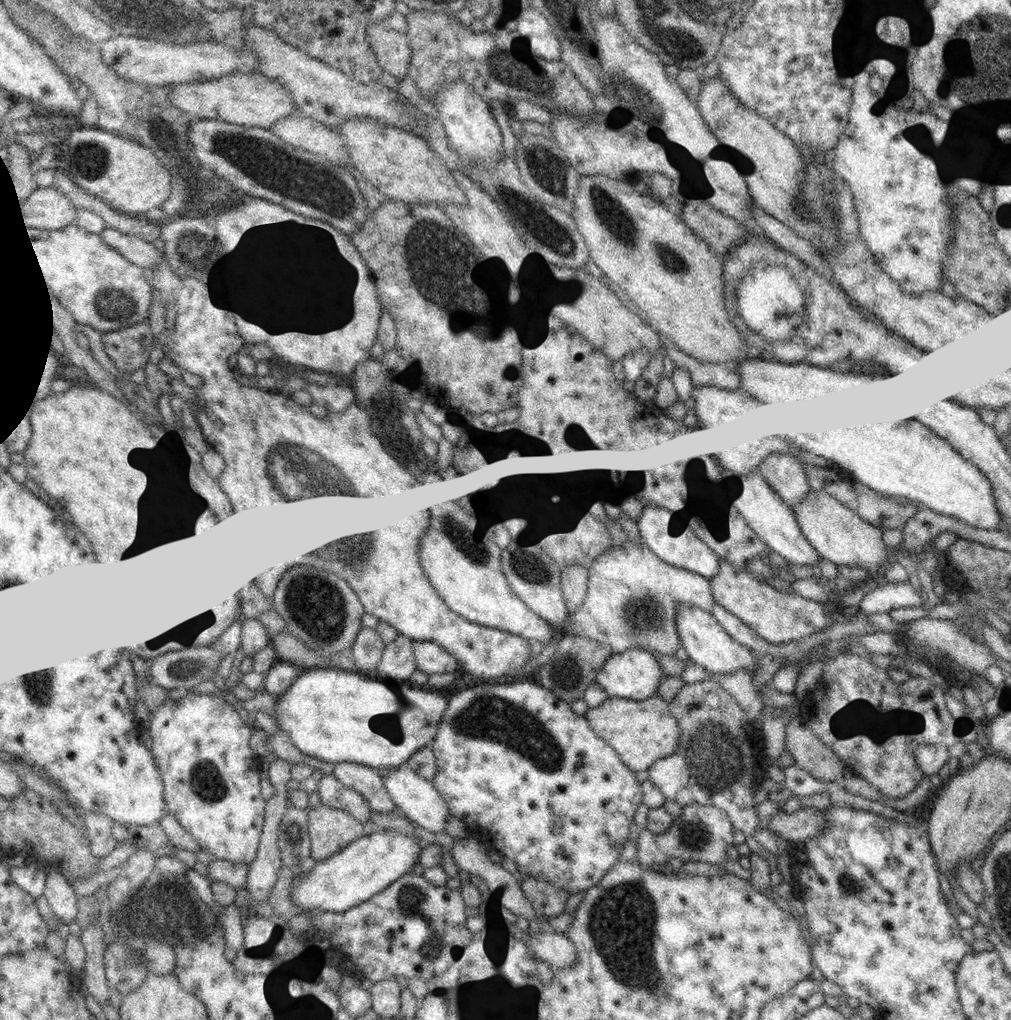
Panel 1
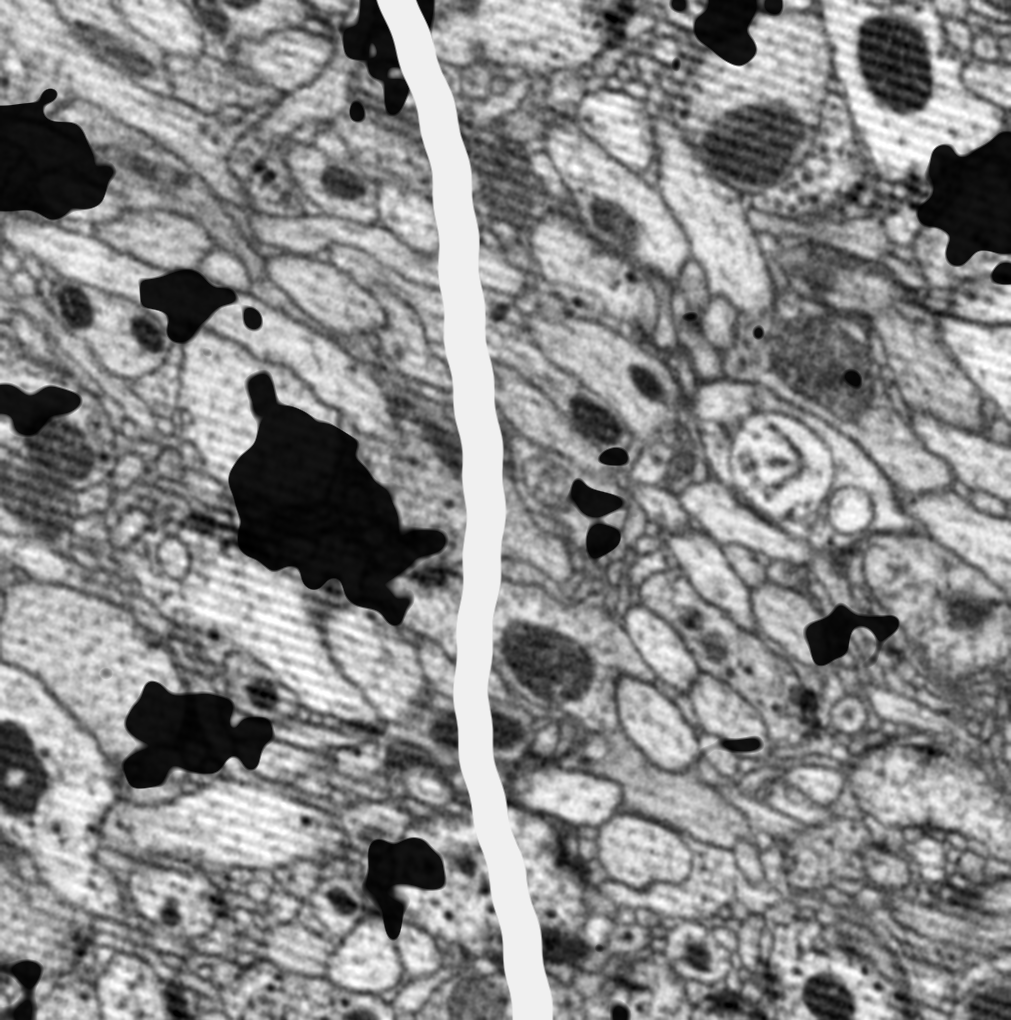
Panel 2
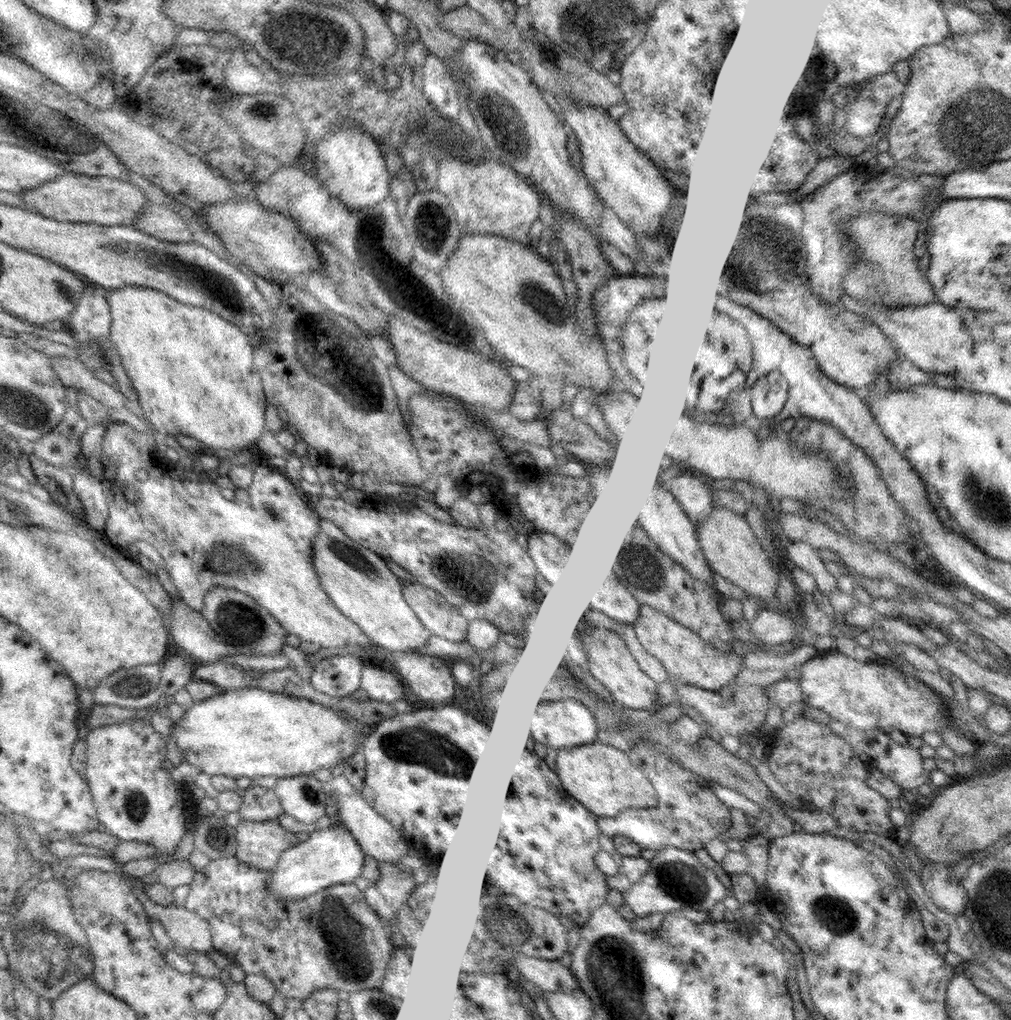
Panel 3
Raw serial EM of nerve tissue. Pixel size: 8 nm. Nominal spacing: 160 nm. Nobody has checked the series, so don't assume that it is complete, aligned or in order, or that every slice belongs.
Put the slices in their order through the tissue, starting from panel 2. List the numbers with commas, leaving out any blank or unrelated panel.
2, 3, 1

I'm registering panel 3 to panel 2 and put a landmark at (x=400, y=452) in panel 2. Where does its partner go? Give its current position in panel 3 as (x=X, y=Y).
(x=311, y=382)

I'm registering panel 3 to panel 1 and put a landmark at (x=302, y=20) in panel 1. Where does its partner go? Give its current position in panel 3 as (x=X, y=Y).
(x=182, y=121)

